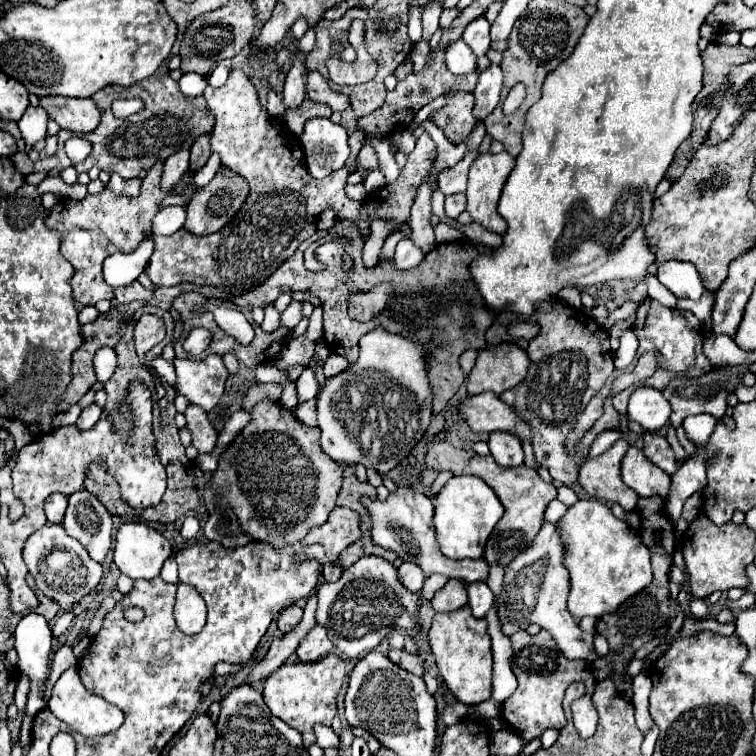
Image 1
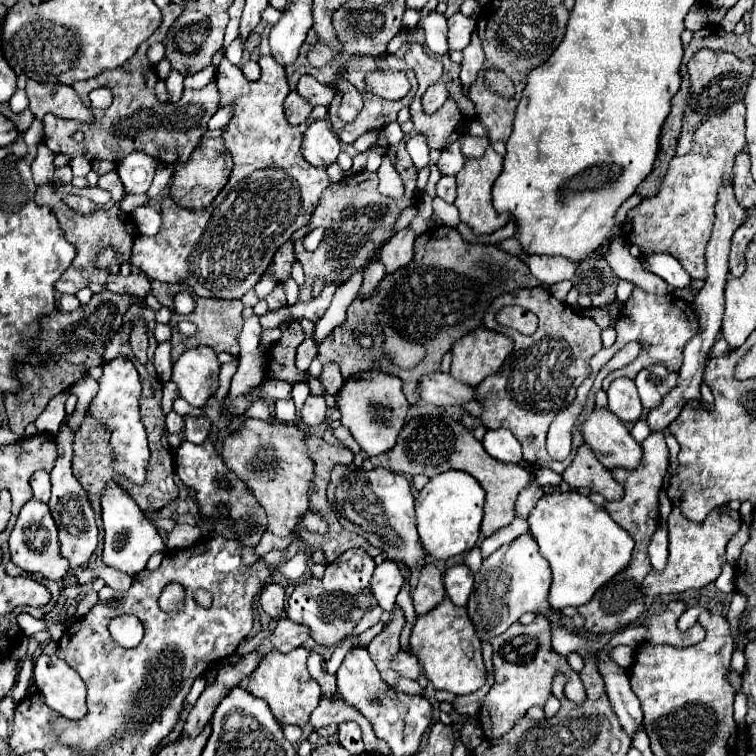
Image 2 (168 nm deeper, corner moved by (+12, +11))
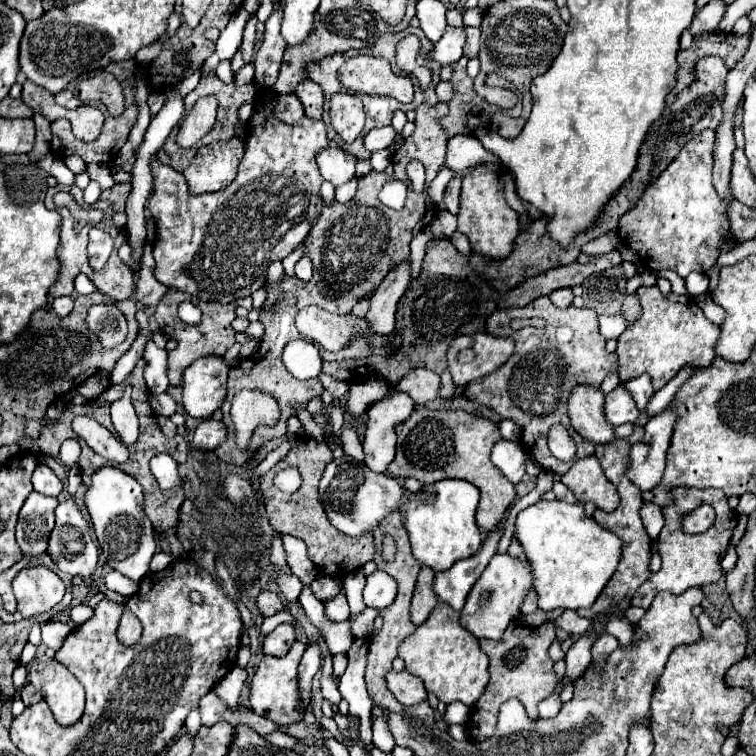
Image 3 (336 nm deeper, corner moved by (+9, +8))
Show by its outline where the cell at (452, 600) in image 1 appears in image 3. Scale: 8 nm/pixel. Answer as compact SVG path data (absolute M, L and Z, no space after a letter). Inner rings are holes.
M421 567L421 573L417 577L417 587L413 593L413 603L411 603L411 621L415 625L425 623L439 601L433 591L433 579L435 579L435 571L431 567Z

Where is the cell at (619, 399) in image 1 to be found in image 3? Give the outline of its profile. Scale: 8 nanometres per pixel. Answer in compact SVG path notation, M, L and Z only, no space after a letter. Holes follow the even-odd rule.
M639 287L637 299L641 303L643 315L637 317L635 321L631 321L625 329L625 333L617 339L617 355L621 361L621 367L619 367L619 379L621 381L629 381L629 379L639 377L641 373L649 373L653 383L655 383L655 391L659 391L669 379L673 379L677 375L677 371L685 363L695 363L695 367L707 367L711 363L711 359L715 357L715 345L717 345L717 339L721 335L721 327L711 323L703 315L703 311L699 309L695 299L691 299L687 295L673 295L673 293L663 297L659 287Z

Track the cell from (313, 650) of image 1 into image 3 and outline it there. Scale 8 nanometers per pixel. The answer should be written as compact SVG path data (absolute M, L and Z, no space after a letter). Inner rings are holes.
M281 623L277 625L263 641L263 651L267 655L273 655L273 657L283 657L287 655L287 651L291 649L291 645L295 643L295 629L293 625L289 623Z

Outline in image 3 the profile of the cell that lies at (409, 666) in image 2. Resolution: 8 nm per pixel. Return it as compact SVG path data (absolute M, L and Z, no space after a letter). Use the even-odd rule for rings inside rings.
M407 669L403 671L389 671L387 673L387 687L395 695L395 699L403 705L417 705L427 699L425 685L419 677L411 675Z

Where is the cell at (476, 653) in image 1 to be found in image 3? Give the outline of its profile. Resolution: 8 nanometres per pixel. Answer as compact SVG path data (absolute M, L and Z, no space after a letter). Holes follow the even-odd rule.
M443 601L435 607L429 619L403 641L403 645L399 647L399 657L405 661L405 669L421 677L425 689L435 693L445 703L461 701L471 707L483 695L489 683L487 655L483 653L479 641L461 627L459 611Z

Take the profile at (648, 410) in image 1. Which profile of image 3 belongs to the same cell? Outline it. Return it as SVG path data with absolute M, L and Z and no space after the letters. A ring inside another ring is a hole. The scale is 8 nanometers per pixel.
M619 385L609 395L605 395L605 415L611 425L623 425L623 423L635 423L641 411L637 409L631 393Z

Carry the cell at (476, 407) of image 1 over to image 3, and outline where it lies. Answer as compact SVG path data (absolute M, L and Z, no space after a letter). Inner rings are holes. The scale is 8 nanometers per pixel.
M413 369L399 381L397 391L407 393L415 405L425 405L427 401L435 401L439 397L439 387L441 379L435 371Z

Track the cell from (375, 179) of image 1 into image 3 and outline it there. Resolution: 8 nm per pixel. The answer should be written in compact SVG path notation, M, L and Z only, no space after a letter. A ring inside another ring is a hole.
M393 147L375 151L375 153L371 155L371 165L373 165L373 169L375 169L375 171L385 171L385 167L391 163L391 157L393 157Z

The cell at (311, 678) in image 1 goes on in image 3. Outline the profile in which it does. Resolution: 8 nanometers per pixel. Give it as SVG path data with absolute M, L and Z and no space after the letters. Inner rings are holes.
M295 643L295 647L291 647L291 651L285 657L269 657L265 655L265 659L259 663L257 673L253 675L249 687L249 705L257 715L263 715L271 721L275 721L277 725L291 725L297 723L305 717L307 709L303 707L303 699L301 699L301 691L299 691L299 681L297 681L297 667L299 661L305 653L305 643Z

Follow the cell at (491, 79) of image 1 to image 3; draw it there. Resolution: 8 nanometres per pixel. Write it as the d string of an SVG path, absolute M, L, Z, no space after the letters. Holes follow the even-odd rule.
M465 27L465 31L467 31L465 57L467 57L467 59L473 59L473 57L477 57L477 53L479 53L479 35L481 35L481 31L475 29L475 27Z

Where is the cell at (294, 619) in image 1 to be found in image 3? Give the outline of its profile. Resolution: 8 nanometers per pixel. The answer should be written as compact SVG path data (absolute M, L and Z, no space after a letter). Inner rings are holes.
M261 591L261 595L257 597L257 607L263 617L271 617L271 615L283 611L283 601L273 591Z

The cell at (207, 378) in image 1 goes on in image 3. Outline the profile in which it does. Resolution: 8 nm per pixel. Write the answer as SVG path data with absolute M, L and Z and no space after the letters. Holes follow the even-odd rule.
M201 357L183 373L183 407L191 417L207 419L221 407L227 393L229 365L223 357Z

